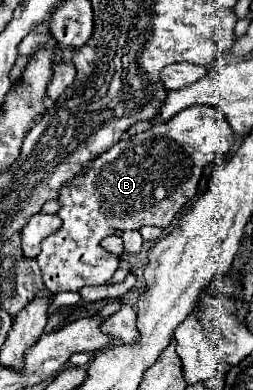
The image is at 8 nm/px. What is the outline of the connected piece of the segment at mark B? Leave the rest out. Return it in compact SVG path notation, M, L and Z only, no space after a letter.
M192 106L190 110L182 110L182 114L176 114L174 120L166 122L166 126L152 126L142 134L116 142L110 150L96 156L82 174L78 174L58 190L58 216L62 220L62 226L56 234L42 242L42 252L36 258L46 288L52 294L58 294L64 290L78 292L84 286L98 286L108 282L116 270L112 270L112 262L102 262L100 240L104 236L110 236L114 230L139 230L142 226L168 228L180 208L196 194L204 166L228 154L232 146L234 134L226 126L222 114L218 114L214 106Z

